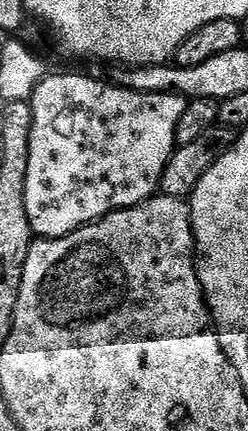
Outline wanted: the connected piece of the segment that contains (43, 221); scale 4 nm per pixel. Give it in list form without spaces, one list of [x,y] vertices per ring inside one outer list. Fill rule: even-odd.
[[[72,72],[66,73],[65,76],[48,74],[34,90],[30,101],[34,114],[34,126],[30,130],[30,170],[26,174],[26,214],[37,237],[57,240],[66,234],[74,234],[74,230],[93,224],[106,214],[126,210],[130,206],[138,206],[160,192],[160,179],[164,173],[164,167],[168,165],[172,153],[178,147],[176,143],[178,118],[182,118],[182,110],[186,110],[188,100],[178,94],[142,94],[138,90],[120,88],[117,84],[104,80],[95,80],[92,76],[75,76]]]

